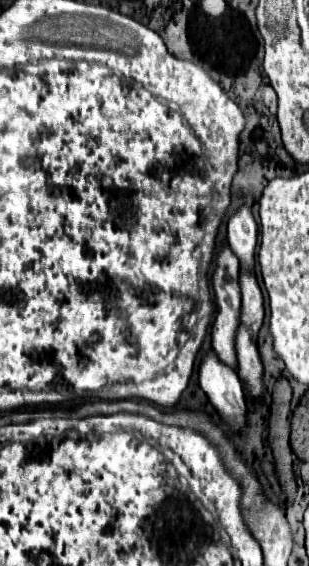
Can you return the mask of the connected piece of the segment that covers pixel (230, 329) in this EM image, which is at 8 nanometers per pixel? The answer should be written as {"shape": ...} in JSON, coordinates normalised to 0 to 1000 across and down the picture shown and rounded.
{"shape":[[[722,438],[709,456],[702,456],[702,473],[696,473],[696,484],[689,484],[689,512],[696,512],[696,537],[702,537],[696,569],[689,569],[689,580],[683,580],[689,618],[696,618],[702,633],[715,633],[722,643],[767,654],[773,643],[767,643],[761,594],[767,594],[773,558],[780,558],[780,509],[773,509],[773,466],[767,466],[767,456],[748,449],[741,438]]]}

